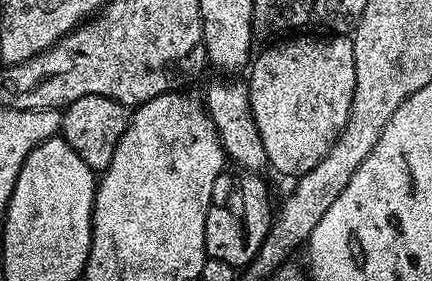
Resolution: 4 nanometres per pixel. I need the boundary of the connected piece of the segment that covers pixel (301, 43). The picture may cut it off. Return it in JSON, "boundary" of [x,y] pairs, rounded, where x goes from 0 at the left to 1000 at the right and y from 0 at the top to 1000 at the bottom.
{"boundary":[[[667,128],[613,164],[620,167],[581,210],[583,267],[569,278],[579,384],[588,399],[588,441],[597,441],[597,484],[606,484],[606,527],[616,527],[620,591],[683,641],[718,612],[764,541],[810,413],[824,295],[819,171],[806,128]]]}

